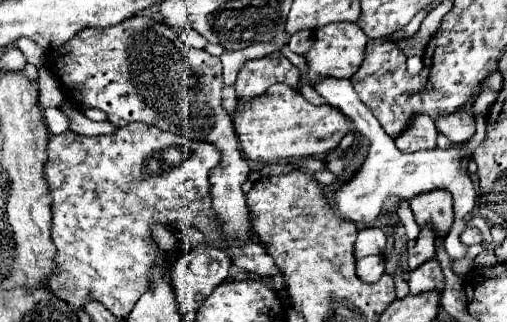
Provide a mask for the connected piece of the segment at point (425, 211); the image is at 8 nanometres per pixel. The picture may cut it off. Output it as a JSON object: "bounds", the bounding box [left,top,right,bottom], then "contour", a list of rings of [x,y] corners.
{"bounds":[409,192,453,238],"contour":[[[425,192],[421,196],[415,196],[409,204],[421,228],[431,226],[435,238],[445,238],[449,234],[453,226],[453,200],[449,192]]]}

